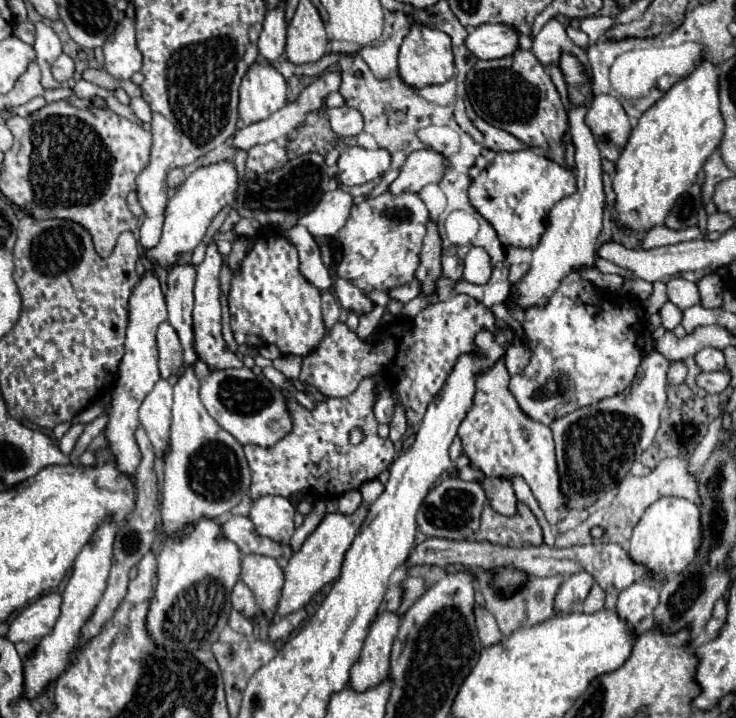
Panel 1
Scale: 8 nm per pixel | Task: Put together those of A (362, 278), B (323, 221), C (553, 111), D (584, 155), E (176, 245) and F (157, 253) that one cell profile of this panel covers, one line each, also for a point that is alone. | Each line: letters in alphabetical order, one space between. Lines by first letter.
A
B
C
D
E F

